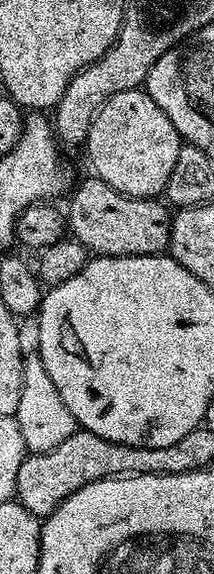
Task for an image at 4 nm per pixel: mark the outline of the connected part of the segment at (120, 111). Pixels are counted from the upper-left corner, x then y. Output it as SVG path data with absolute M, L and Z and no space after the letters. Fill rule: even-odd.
M144 89L110 97L98 109L86 140L95 178L106 181L118 193L139 199L151 199L165 190L181 146L182 140L170 117L158 109Z

